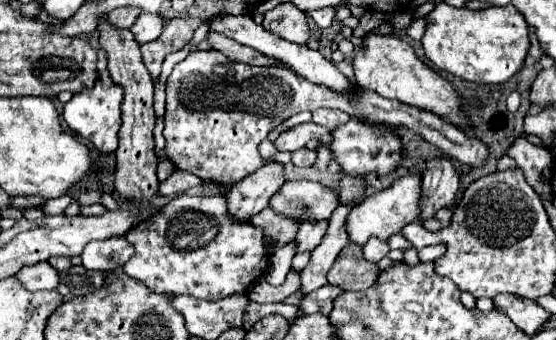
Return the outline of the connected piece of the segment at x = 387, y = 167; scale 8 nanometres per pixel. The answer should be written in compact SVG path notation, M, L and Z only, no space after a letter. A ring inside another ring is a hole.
M349 120L341 126L337 126L333 130L333 140L329 145L331 148L331 158L335 159L345 173L357 173L359 175L366 175L371 172L377 174L391 174L395 168L401 166L403 160L403 142L397 130L393 130L391 126L381 128L381 126L369 126L361 122L361 128L355 126L355 122L359 120ZM349 124L349 126L347 126Z

